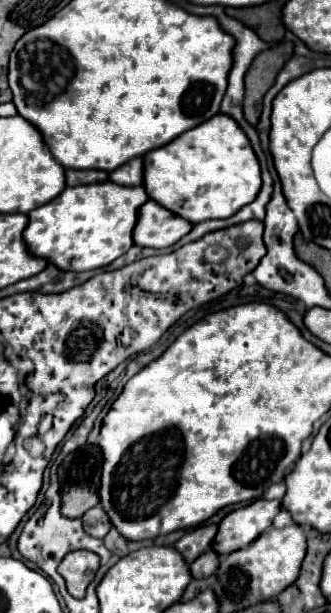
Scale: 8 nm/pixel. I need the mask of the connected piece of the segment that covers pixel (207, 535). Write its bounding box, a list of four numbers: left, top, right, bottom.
[175,524,217,564]

